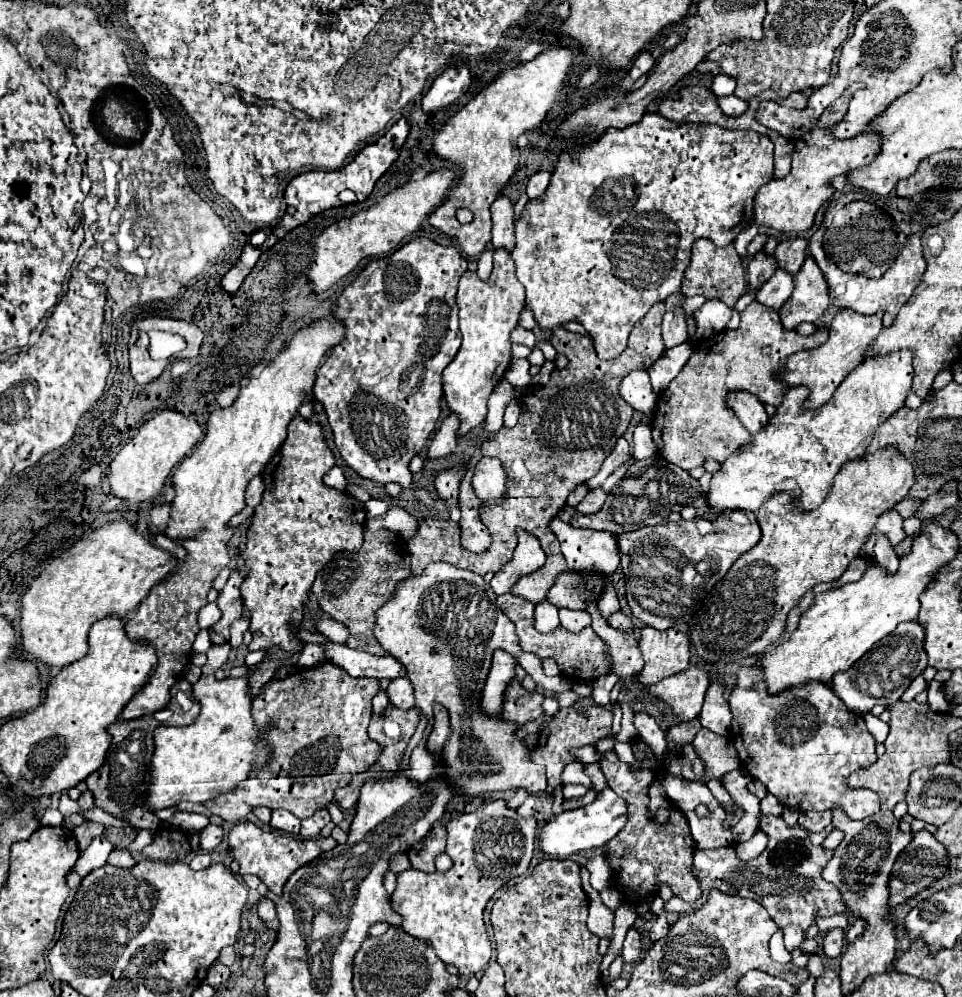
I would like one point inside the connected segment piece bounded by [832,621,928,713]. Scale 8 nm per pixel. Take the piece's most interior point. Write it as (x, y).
(879, 678)

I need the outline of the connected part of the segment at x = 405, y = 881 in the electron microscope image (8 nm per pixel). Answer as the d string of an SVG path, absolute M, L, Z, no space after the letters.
M496 799L492 803L482 805L474 813L464 813L460 817L454 817L446 823L448 831L448 855L454 857L454 865L446 873L422 873L418 869L408 869L398 875L398 887L392 893L390 901L392 907L402 915L402 927L406 933L412 937L424 941L430 945L436 955L448 963L454 965L460 975L472 977L474 973L482 971L490 957L492 957L492 945L486 933L486 925L482 919L484 907L488 899L502 887L506 885L508 877L504 875L522 875L528 871L534 849L536 849L536 831L538 831L538 821L536 817L520 817L518 811L510 809L504 799Z

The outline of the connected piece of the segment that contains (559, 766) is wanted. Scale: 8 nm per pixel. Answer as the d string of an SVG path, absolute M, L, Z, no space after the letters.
M588 705L582 709L576 707L564 707L560 709L552 719L550 725L544 727L540 731L538 737L538 745L532 751L532 761L534 763L542 763L546 767L546 775L548 775L548 793L552 793L556 787L562 785L562 771L568 763L580 763L580 759L576 759L572 755L574 749L580 749L588 743L596 743L602 737L608 737L612 733L612 711L602 707L602 705Z

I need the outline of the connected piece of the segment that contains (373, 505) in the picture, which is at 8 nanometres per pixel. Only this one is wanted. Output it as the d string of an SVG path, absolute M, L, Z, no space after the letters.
M370 499L364 503L364 509L368 511L368 519L372 519L376 515L384 515L388 511L388 503L380 501L380 499Z

